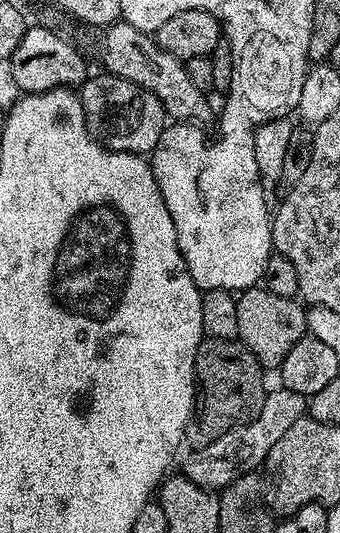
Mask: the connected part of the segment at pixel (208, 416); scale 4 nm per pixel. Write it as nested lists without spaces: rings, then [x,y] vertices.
[[[202,339],[197,348],[197,357],[193,363],[195,373],[195,407],[187,429],[188,443],[198,444],[198,449],[205,450],[216,445],[232,428],[244,429],[256,420],[263,410],[263,402],[267,395],[261,363],[237,340]]]

